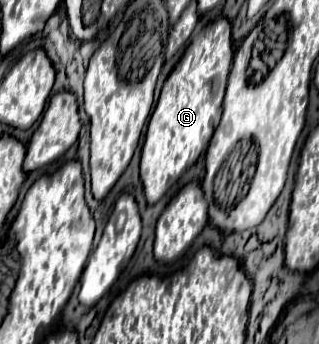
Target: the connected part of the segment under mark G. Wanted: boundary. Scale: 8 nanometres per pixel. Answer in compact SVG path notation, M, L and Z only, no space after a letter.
M218 19L206 25L186 47L182 59L166 79L158 105L150 117L146 141L140 159L140 177L144 195L150 205L158 203L164 193L192 167L206 151L208 141L220 123L226 79L232 67L232 23Z

